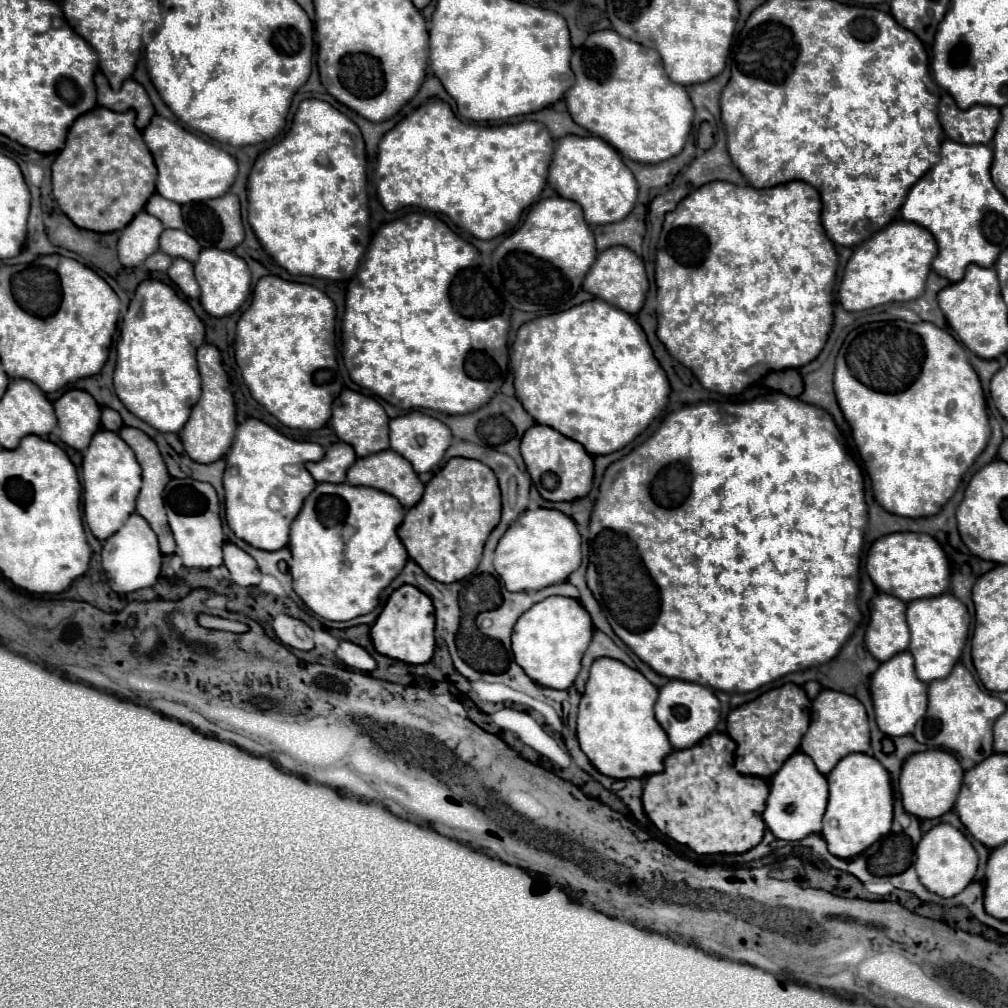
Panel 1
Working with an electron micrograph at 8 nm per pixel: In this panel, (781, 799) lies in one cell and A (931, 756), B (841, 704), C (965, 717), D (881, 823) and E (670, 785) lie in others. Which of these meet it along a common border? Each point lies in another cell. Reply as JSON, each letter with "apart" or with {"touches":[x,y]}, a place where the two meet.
{"A":"apart","B":{"touches":[813,762]},"C":"apart","D":{"touches":[828,788]},"E":{"touches":[763,821]}}

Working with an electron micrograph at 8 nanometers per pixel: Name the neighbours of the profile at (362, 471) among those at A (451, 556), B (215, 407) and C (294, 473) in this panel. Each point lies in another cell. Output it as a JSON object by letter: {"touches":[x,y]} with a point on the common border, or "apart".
{"A":{"touches":[419,499]},"B":"apart","C":"apart"}

